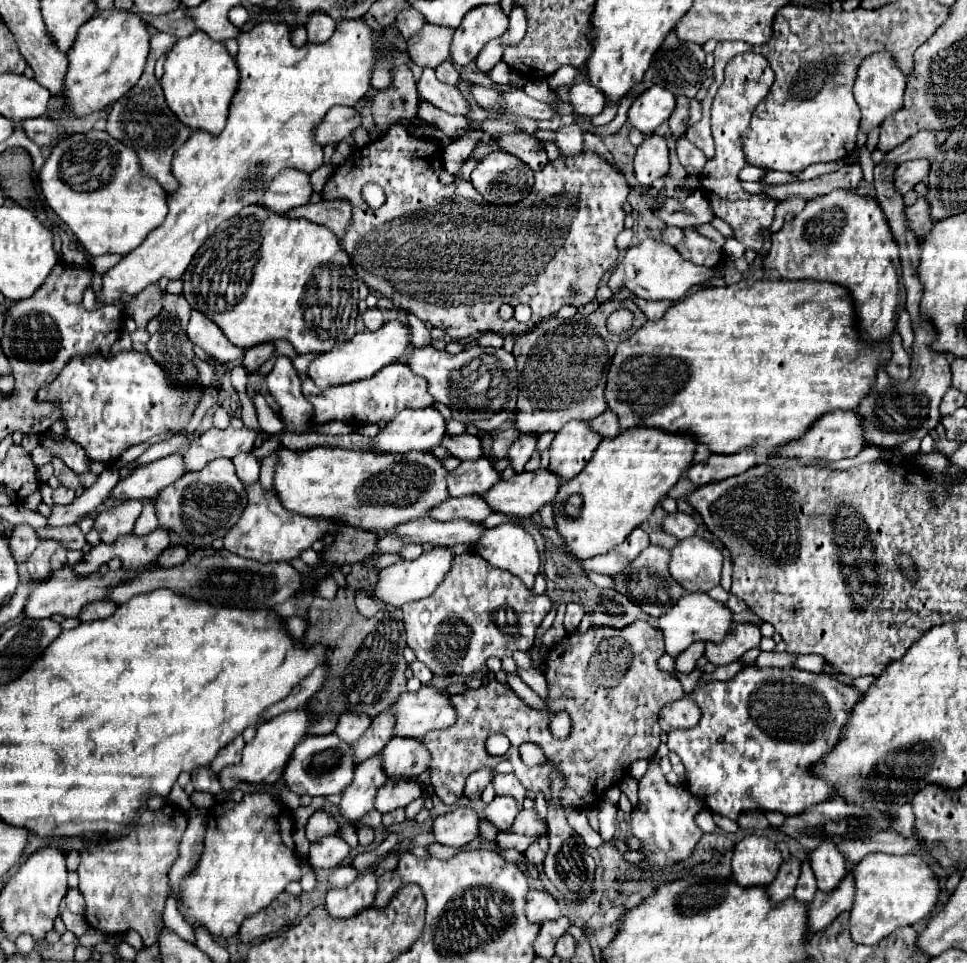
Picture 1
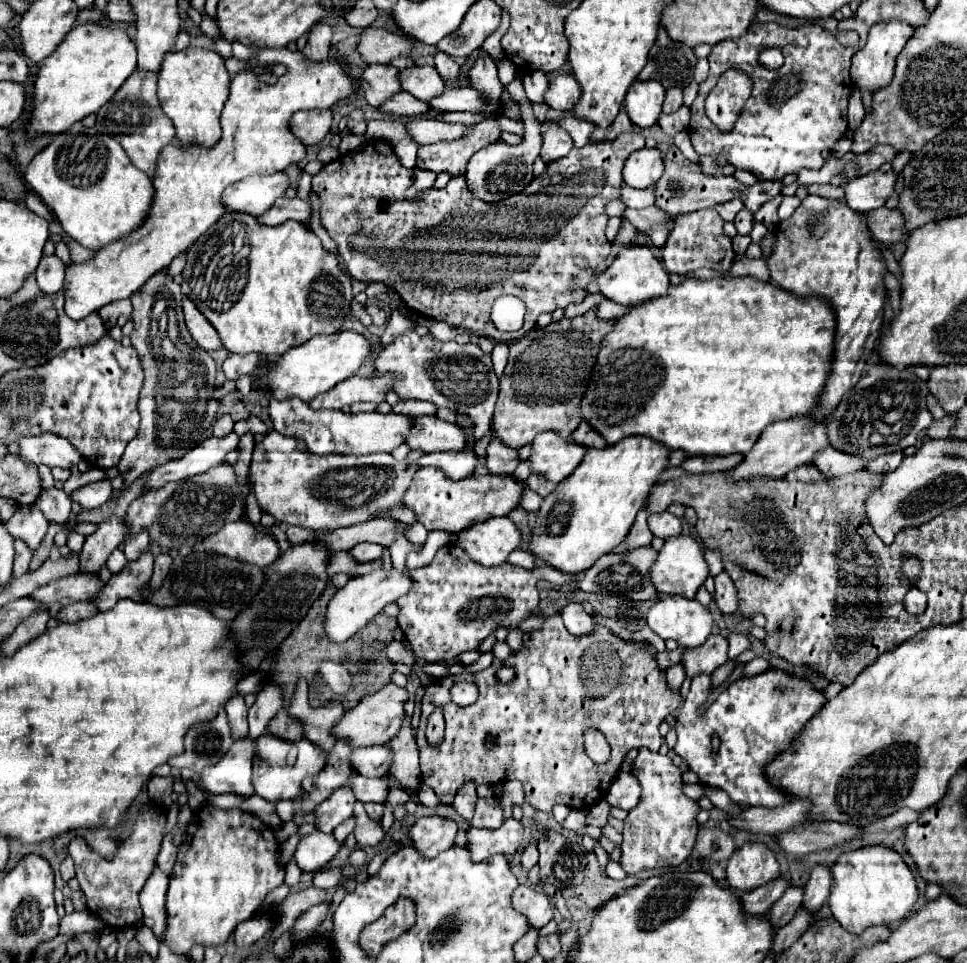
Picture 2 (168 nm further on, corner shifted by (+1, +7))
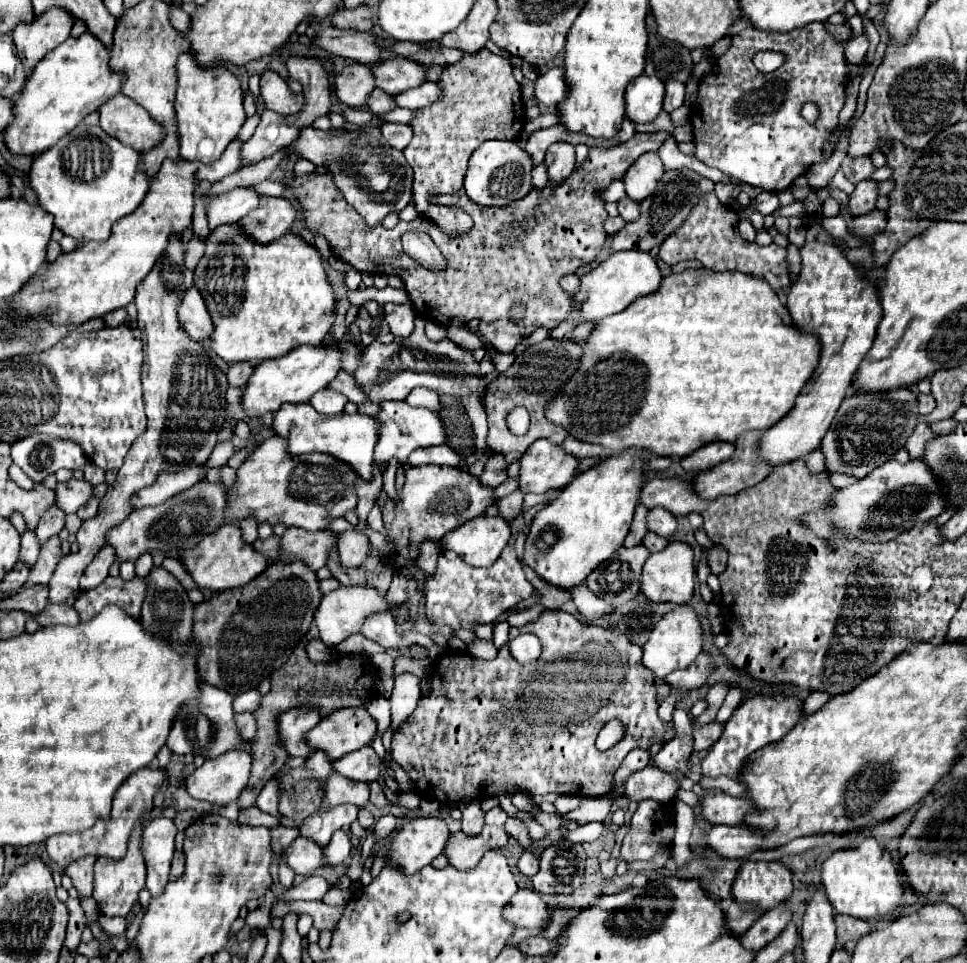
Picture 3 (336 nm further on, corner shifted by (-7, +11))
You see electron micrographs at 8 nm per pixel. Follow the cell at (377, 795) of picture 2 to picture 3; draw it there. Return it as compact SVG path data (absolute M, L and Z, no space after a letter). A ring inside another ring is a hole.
M339 774L327 776L323 782L323 802L321 810L335 808L337 804L355 804L363 808L369 802L369 786L367 784L355 784L351 780L343 780Z

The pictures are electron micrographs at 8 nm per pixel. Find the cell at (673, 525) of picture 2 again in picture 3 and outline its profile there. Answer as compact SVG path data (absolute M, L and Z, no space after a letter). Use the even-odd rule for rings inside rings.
M651 508L647 514L647 530L655 532L663 538L669 538L677 528L675 516L671 516L671 512L667 512L665 508Z

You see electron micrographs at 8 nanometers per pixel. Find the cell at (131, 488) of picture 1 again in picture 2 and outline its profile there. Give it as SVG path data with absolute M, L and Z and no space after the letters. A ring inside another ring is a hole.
M109 478L93 482L93 484L87 484L81 490L77 490L75 494L71 494L71 500L77 500L87 510L99 508L101 504L109 502L111 498L113 498L113 486L111 486Z

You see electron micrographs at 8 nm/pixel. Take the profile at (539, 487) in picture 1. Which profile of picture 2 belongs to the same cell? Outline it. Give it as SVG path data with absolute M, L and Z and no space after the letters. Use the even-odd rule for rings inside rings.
M427 466L415 474L415 480L411 482L411 488L405 496L405 506L409 506L417 514L417 520L427 530L447 530L451 534L457 534L463 528L469 528L471 524L483 522L487 518L507 516L511 510L519 506L523 490L525 482L513 476L487 474L451 482L443 476L443 472L439 472L433 466Z

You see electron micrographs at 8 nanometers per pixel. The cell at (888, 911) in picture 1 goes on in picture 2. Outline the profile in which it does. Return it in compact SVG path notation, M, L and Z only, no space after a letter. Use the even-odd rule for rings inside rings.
M881 844L843 852L831 870L831 914L851 934L861 934L863 930L877 924L897 924L905 920L911 914L911 906L919 898L917 880L909 864L899 852Z

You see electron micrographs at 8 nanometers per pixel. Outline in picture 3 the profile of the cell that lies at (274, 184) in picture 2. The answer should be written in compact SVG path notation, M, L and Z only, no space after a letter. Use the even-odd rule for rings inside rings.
M235 188L225 194L211 196L207 202L207 222L209 230L223 224L235 224L239 218L243 218L251 208L259 206L259 194L251 188Z

